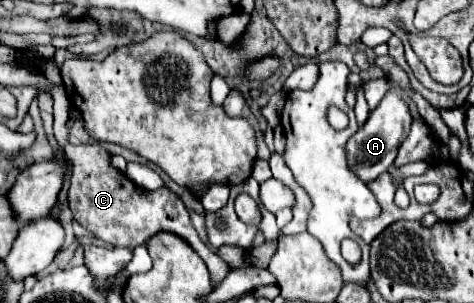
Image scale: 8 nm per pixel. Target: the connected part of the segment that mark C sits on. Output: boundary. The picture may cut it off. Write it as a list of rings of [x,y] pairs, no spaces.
[[[64,86],[51,87],[49,93],[54,100],[54,136],[65,151],[65,155],[69,155],[69,161],[73,163],[71,185],[69,185],[67,195],[69,207],[73,211],[73,219],[107,245],[137,247],[137,245],[147,243],[147,239],[157,235],[159,231],[173,233],[173,235],[181,237],[183,241],[187,241],[195,249],[195,253],[205,261],[205,265],[211,273],[213,287],[217,287],[227,277],[229,265],[219,255],[211,253],[207,249],[207,245],[199,239],[195,227],[189,221],[189,211],[185,209],[181,199],[175,193],[171,193],[169,189],[145,191],[145,189],[137,187],[125,173],[117,171],[111,165],[111,153],[97,143],[95,145],[81,145],[81,147],[69,145],[66,123],[69,119],[68,110],[71,101],[67,97]]]

